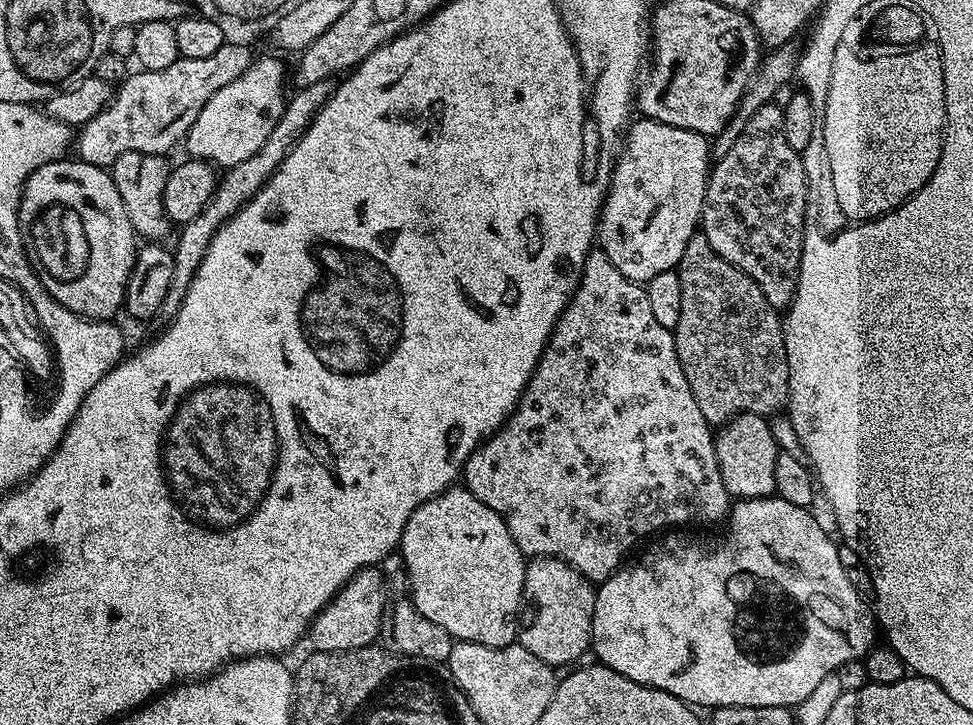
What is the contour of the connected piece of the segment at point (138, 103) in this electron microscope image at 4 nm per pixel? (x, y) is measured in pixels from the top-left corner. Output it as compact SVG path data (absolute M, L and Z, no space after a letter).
M225 42L210 58L194 58L193 60L179 59L174 66L166 66L161 72L133 71L124 77L122 83L115 89L114 95L106 107L99 112L90 122L86 122L74 140L75 155L87 164L93 164L105 170L111 169L112 164L119 156L127 152L141 152L142 154L168 154L176 143L187 137L190 126L202 114L202 106L222 90L222 86L230 86L234 78L238 78L252 65L254 53L244 44Z

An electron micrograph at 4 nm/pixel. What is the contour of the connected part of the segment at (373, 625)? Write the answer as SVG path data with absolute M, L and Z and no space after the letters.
M379 567L355 572L344 583L340 593L309 624L306 636L312 639L311 647L317 652L345 652L375 645L386 619L384 583L386 577Z

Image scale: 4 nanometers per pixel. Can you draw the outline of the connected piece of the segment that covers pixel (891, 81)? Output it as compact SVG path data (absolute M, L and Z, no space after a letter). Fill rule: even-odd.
M845 42L838 46L838 50L834 50L834 66L830 70L828 75L828 93L824 99L822 105L822 133L825 138L826 148L829 151L829 166L828 174L830 177L830 185L832 184L832 192L836 195L836 204L838 207L839 215L847 217L849 221L865 220L865 222L871 222L884 215L885 212L893 212L900 204L905 204L910 197L918 190L922 190L922 186L926 186L926 182L934 174L934 170L938 166L940 161L940 155L942 154L942 146L944 145L944 130L946 127L946 121L944 118L944 75L942 74L942 56L940 54L940 46L935 42L921 42L919 44L910 44L907 46L897 47L895 50L884 50L888 52L859 52L856 48L851 48L851 43Z

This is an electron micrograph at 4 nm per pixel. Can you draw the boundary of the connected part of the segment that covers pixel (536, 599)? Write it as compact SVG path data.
M542 556L539 558L532 558L527 561L526 567L524 569L524 596L527 599L532 599L532 604L536 607L537 616L533 618L532 621L529 622L528 625L523 625L522 631L518 636L518 643L522 645L526 650L530 650L530 654L534 654L534 658L538 658L542 662L546 662L547 664L551 664L553 669L560 670L560 667L563 664L572 664L575 665L580 655L585 651L586 653L589 651L591 642L592 642L592 619L594 618L594 602L596 601L596 588L585 578L582 573L579 572L577 568L571 568L565 560L555 560L553 556Z

